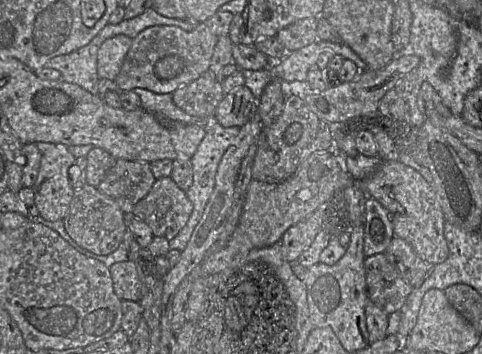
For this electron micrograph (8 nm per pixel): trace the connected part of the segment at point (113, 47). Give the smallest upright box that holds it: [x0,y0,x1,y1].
[97,35,131,79]

